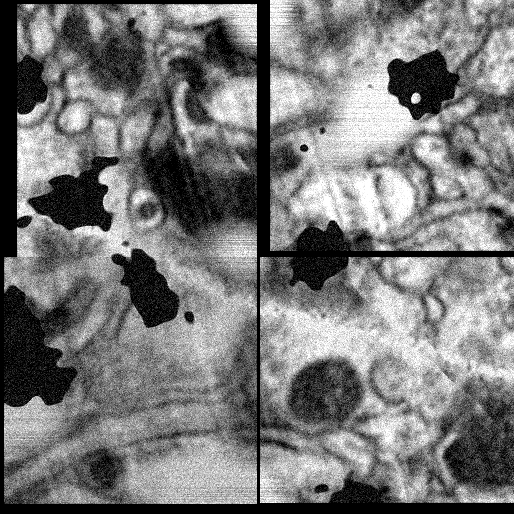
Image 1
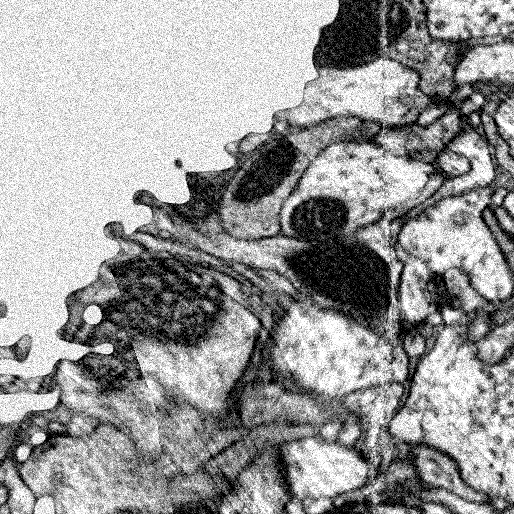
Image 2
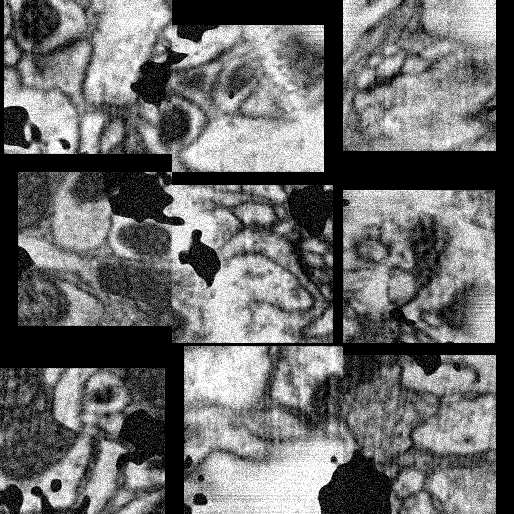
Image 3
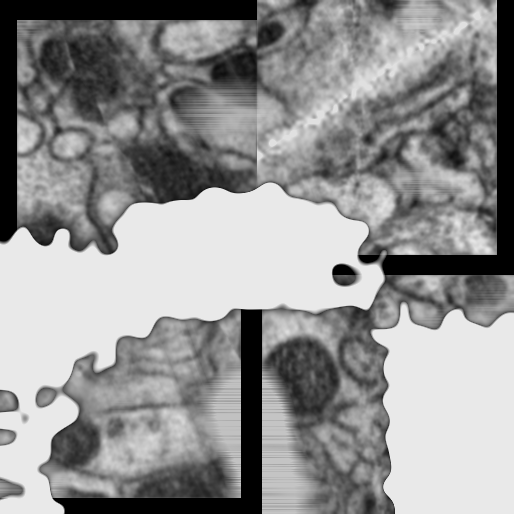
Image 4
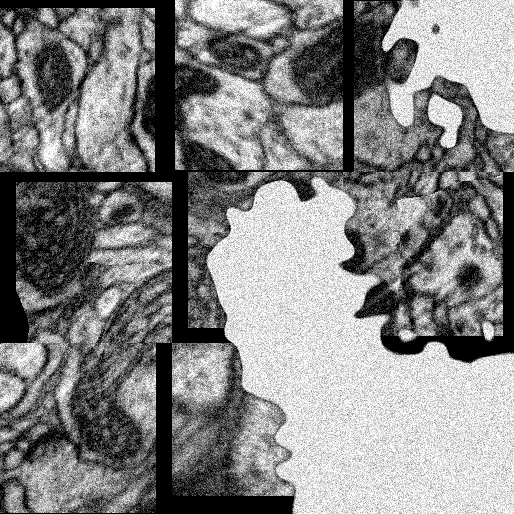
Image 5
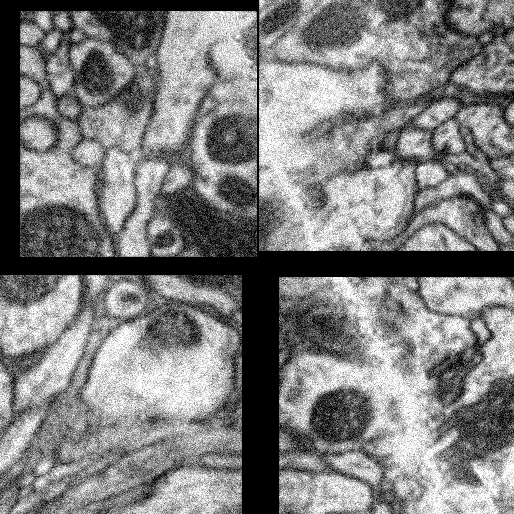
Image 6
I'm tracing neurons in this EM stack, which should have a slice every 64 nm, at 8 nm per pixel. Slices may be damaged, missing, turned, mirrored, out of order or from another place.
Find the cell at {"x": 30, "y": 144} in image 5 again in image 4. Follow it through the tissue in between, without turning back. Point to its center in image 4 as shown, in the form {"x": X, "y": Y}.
{"x": 71, "y": 144}

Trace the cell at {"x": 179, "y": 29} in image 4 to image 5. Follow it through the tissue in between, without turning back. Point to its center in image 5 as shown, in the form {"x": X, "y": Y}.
{"x": 249, "y": 15}

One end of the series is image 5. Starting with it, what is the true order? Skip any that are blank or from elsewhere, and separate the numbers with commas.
5, 2, 3, 6, 1, 4

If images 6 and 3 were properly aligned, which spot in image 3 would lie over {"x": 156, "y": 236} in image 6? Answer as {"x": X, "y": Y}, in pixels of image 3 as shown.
{"x": 96, "y": 392}

